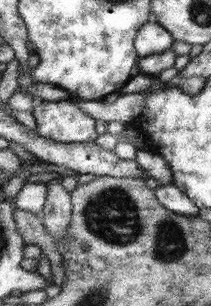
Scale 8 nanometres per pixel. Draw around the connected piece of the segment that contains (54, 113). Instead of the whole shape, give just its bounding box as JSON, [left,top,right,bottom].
[30,98,97,142]

